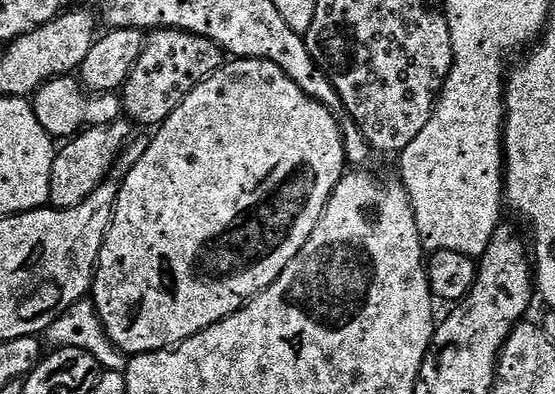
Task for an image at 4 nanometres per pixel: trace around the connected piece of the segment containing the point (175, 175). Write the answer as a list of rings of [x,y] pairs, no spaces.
[[[237,58],[225,61],[219,70],[202,80],[202,84],[198,84],[198,88],[188,93],[184,102],[174,108],[169,118],[160,123],[153,133],[157,134],[151,135],[146,152],[138,164],[134,164],[123,175],[116,197],[116,211],[106,232],[100,259],[96,261],[96,277],[92,280],[91,305],[96,307],[106,336],[118,349],[124,351],[125,355],[135,356],[174,347],[238,312],[255,294],[261,294],[267,286],[274,284],[274,280],[278,280],[286,264],[290,264],[290,260],[302,252],[306,240],[310,240],[310,232],[314,232],[324,205],[346,173],[344,138],[340,135],[337,117],[332,114],[333,111],[323,102],[306,96],[306,92],[302,92],[302,88],[298,88],[298,84],[294,84],[294,80],[290,80],[282,68],[278,68],[278,64],[253,58]]]

